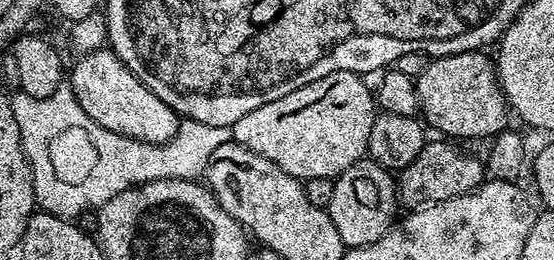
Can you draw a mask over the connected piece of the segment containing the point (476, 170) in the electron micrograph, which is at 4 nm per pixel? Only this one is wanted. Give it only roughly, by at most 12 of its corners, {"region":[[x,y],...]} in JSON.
{"region":[[451,141],[424,143],[397,175],[418,209],[473,191],[485,163]]}

